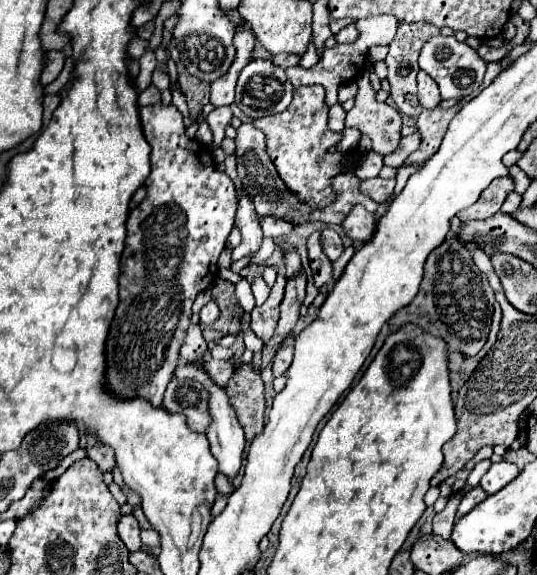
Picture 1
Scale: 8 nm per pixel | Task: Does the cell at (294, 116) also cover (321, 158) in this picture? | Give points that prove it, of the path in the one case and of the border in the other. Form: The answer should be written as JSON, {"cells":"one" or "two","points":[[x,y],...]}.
{"cells":"one","points":[[308,138],[317,144]]}

